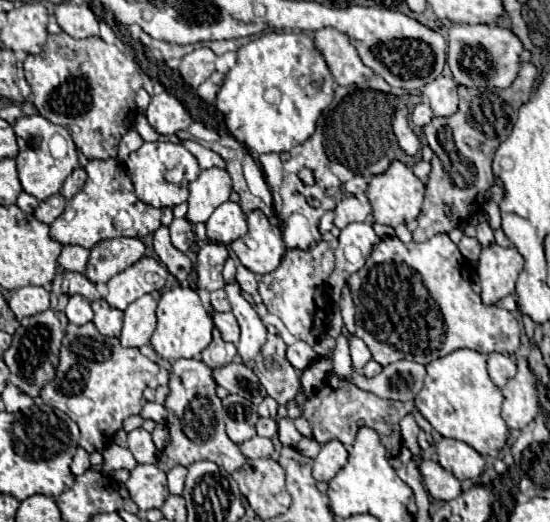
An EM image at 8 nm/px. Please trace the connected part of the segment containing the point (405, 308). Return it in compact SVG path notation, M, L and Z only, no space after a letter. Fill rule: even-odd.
M437 234L425 242L403 244L397 236L381 240L365 266L351 276L351 296L355 302L355 336L361 338L373 354L373 360L387 366L397 360L413 360L429 364L435 358L447 356L459 348L471 348L481 354L501 352L505 356L519 350L519 322L509 310L485 306L473 292L467 260L447 234Z

